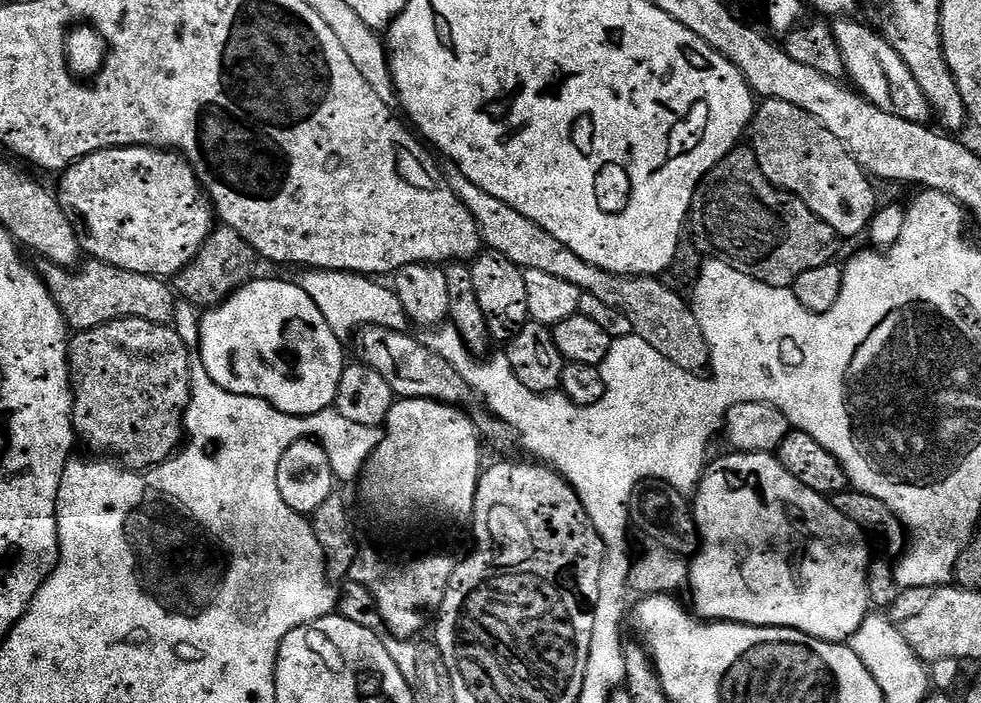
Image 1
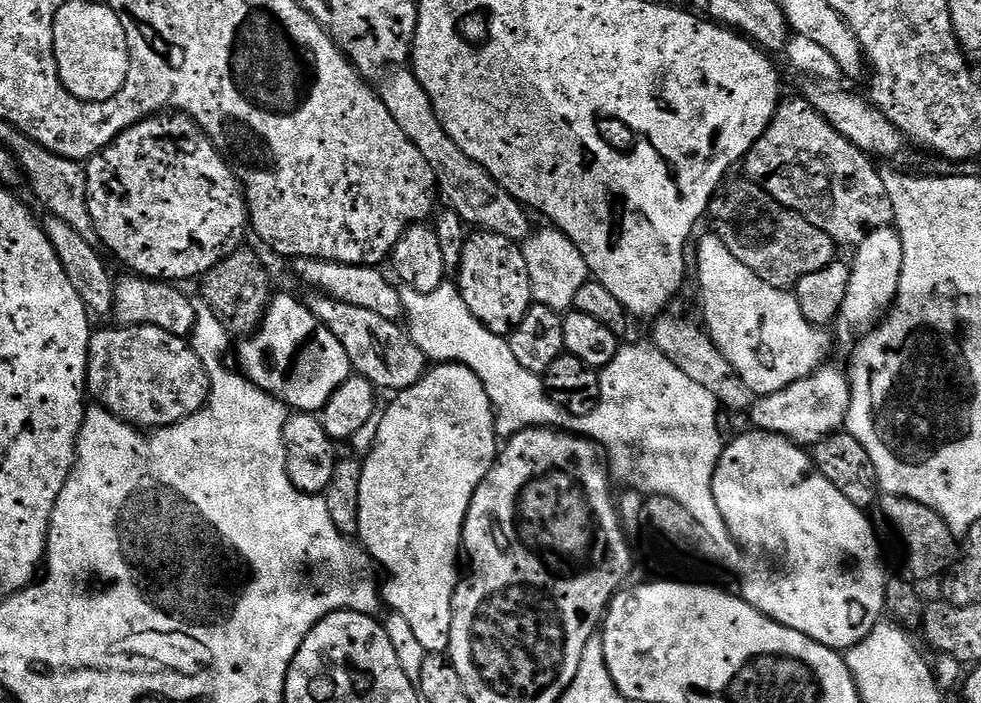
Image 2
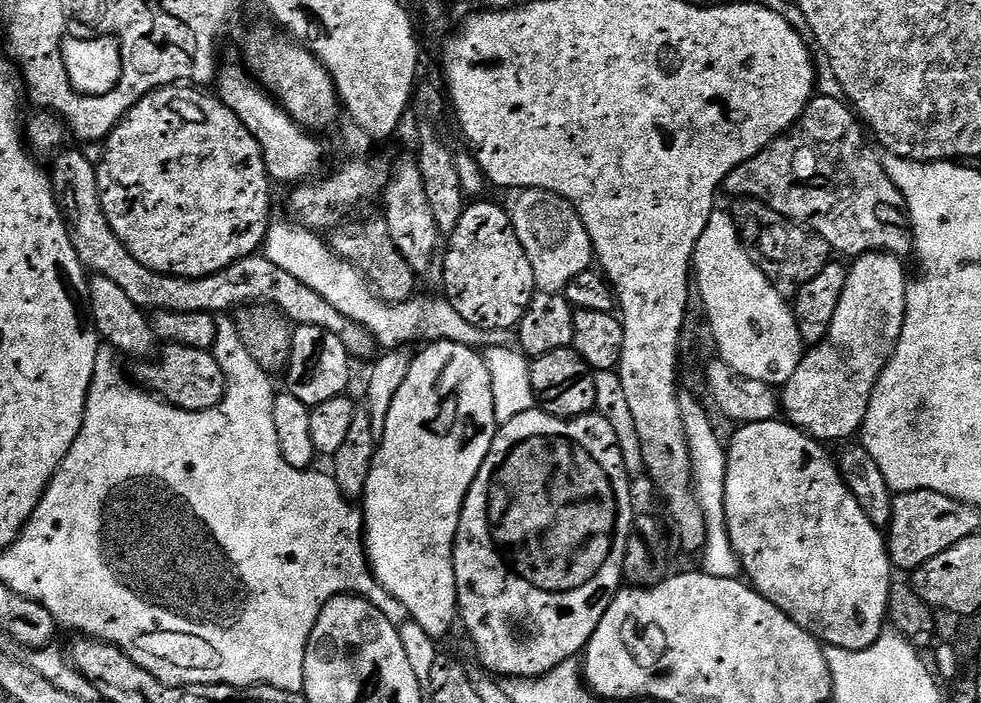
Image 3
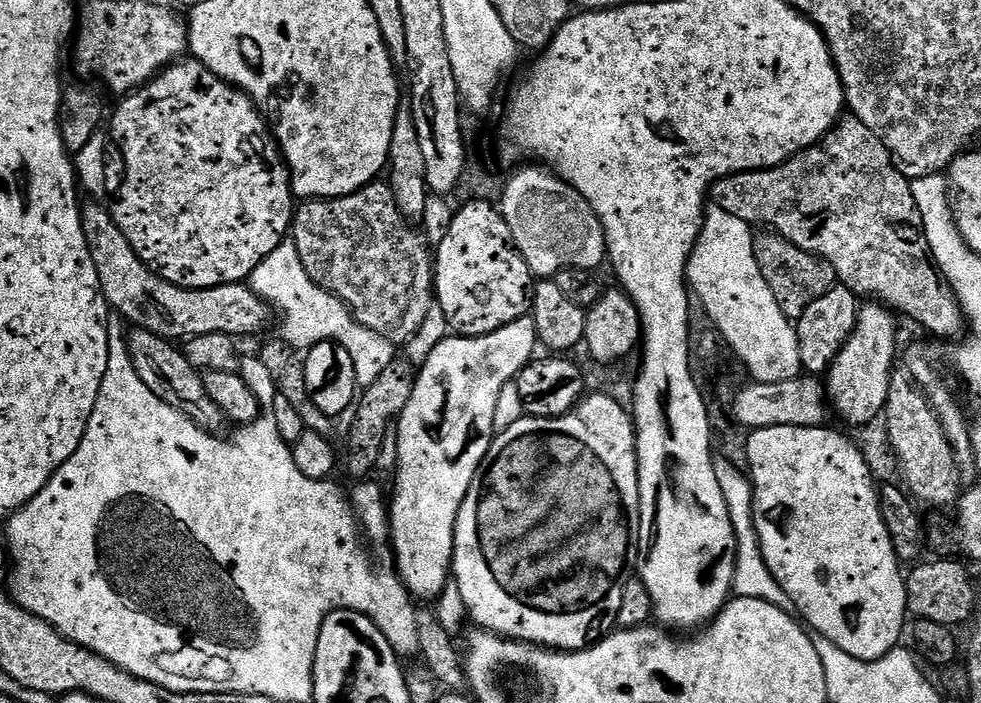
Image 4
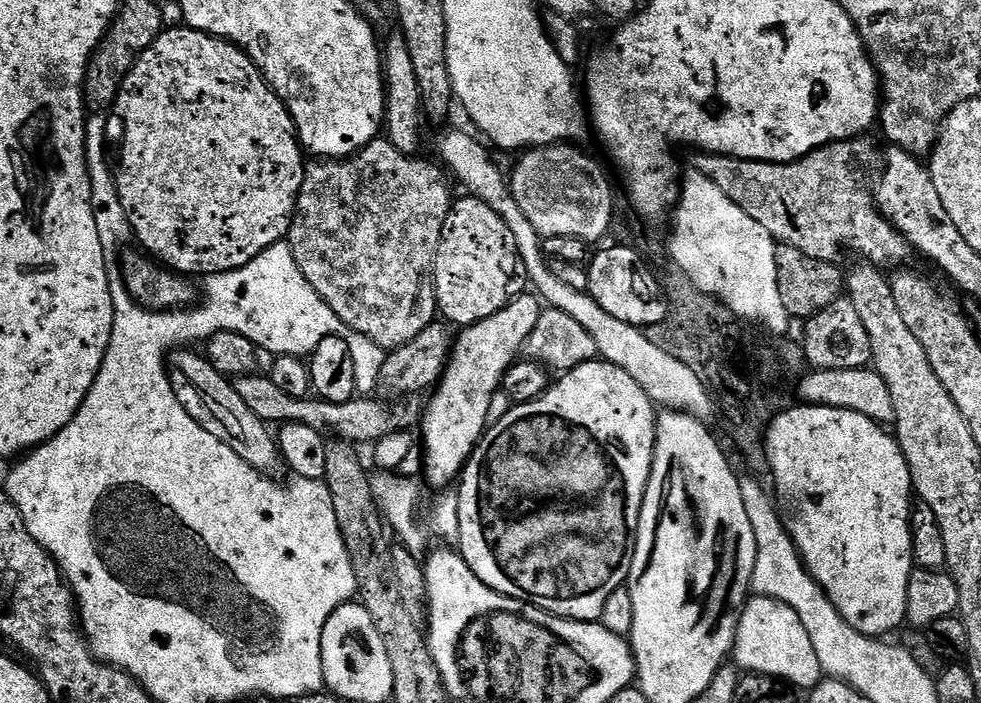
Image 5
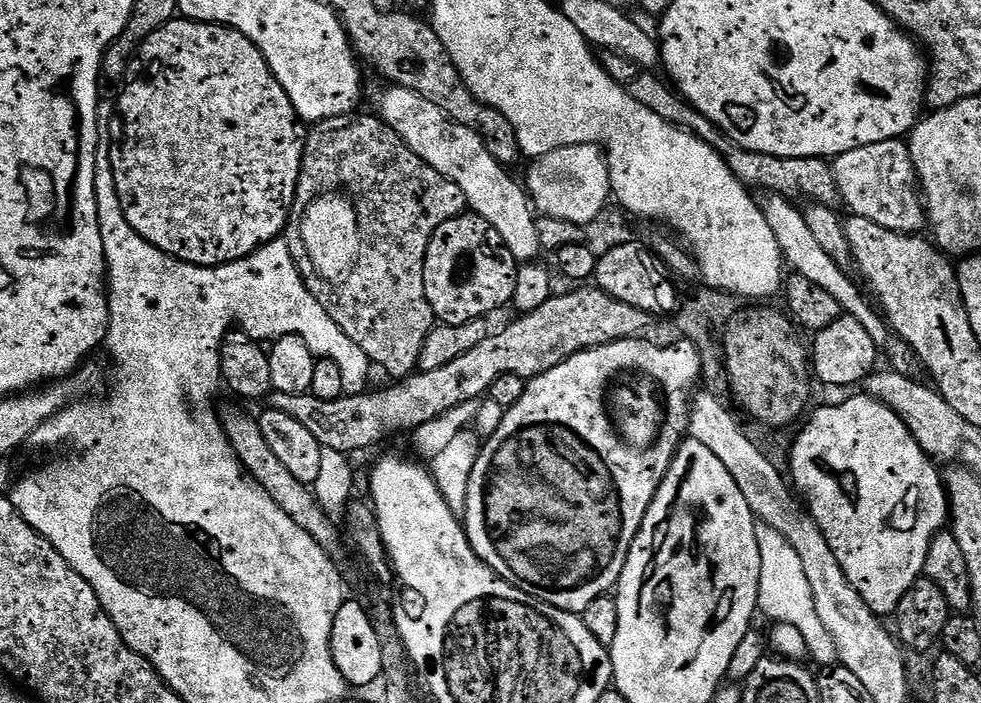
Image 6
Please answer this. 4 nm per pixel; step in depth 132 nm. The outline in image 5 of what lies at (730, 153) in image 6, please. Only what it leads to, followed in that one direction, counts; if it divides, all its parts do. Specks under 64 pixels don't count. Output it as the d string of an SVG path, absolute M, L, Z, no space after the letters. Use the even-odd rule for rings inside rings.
M853 138L815 148L808 156L788 164L771 164L765 160L739 160L700 152L691 167L701 172L734 206L742 206L754 222L766 226L773 240L789 244L802 254L819 260L835 261L840 248L857 252L860 258L881 270L904 266L914 249L903 234L896 232L873 200L869 181L860 171L868 152L867 139Z

